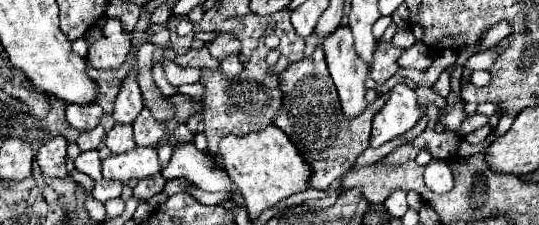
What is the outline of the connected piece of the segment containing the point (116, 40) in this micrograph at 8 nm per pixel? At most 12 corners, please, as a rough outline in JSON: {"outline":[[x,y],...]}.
{"outline":[[107,18],[103,36],[87,52],[93,68],[119,68],[131,34]]}

